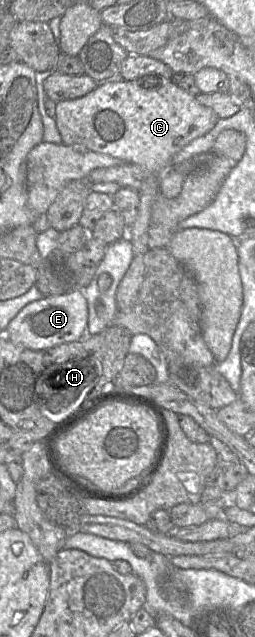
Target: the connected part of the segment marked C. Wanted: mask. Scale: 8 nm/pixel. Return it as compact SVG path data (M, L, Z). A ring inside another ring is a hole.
M120 78L112 79L98 86L85 96L72 100L57 102L54 120L60 132L62 143L67 146L82 146L81 150L107 154L124 162L144 168L152 176L148 176L140 193L140 205L136 220L126 226L126 237L132 244L134 256L145 254L149 249L148 227L151 207L159 195L159 180L170 169L173 156L194 139L205 135L217 123L215 112L201 103L195 96L178 87L170 79L163 78L163 82L155 87L147 87L142 82L125 81Z

